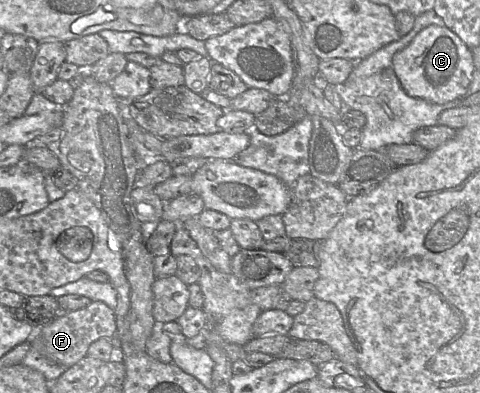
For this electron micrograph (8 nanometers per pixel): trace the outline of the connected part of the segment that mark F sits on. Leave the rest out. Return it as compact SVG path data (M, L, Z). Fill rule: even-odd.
M92 301L85 308L60 313L53 321L36 330L31 347L38 350L49 361L70 368L87 356L90 345L100 338L116 336L117 327L114 310L101 301Z

